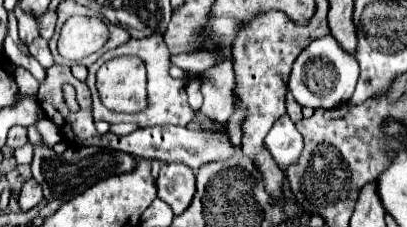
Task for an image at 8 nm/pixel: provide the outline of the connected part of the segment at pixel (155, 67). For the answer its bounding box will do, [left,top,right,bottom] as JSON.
[88,35,194,127]

